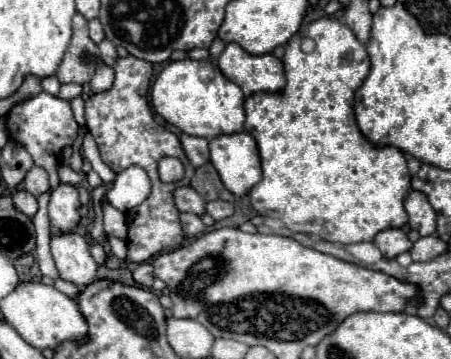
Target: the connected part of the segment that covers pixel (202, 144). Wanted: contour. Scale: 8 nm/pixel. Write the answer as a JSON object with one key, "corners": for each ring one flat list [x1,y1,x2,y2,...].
{"corners":[[182,134,180,142,182,142,182,148,184,148,184,152,186,152,186,156,188,156,188,160,190,160,190,164,194,168,198,168,198,166,208,162,210,154,208,154,208,140,206,138]]}

